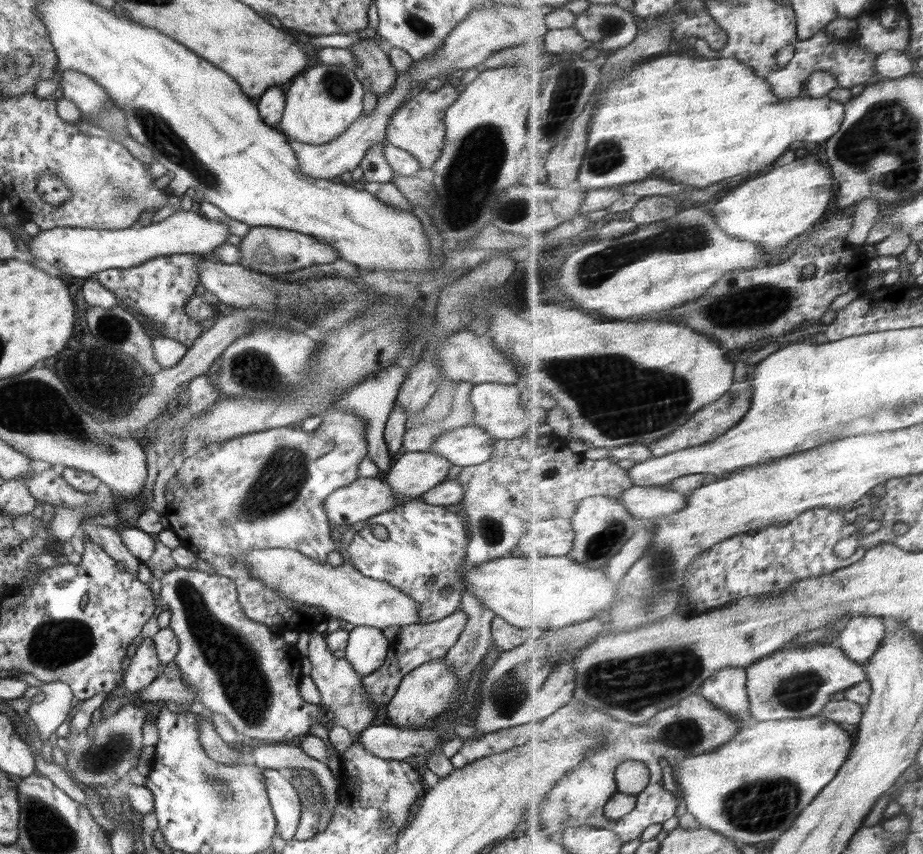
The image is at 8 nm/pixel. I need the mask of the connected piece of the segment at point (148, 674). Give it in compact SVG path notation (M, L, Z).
M140 637L132 663L124 669L123 684L128 692L140 692L160 673L160 659L156 656L153 637Z

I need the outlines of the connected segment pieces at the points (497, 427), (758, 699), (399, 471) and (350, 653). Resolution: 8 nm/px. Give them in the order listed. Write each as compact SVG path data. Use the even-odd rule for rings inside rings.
M484 383L474 385L470 392L473 425L494 439L514 439L535 433L557 433L562 423L557 413L547 408L526 408L520 401L520 387L514 384Z
M831 645L781 650L756 661L747 670L755 722L822 715L825 706L834 700L834 694L869 680L866 678L867 666L852 660L844 650Z
M406 451L384 474L396 497L405 501L419 499L421 494L445 480L453 464L443 456L426 452Z
M355 626L349 632L345 659L360 676L372 674L385 661L389 644L379 628Z

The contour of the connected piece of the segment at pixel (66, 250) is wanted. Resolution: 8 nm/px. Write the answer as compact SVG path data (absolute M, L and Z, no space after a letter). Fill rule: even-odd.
M180 209L163 221L148 226L130 226L120 230L53 228L41 230L30 240L30 254L37 260L56 266L64 274L88 279L106 269L132 269L151 258L170 254L204 254L226 243L228 227L197 211Z

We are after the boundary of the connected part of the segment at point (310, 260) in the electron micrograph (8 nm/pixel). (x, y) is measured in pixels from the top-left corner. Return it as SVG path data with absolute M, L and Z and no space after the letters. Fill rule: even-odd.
M268 225L251 227L237 247L240 251L240 265L251 271L271 276L296 272L296 269L311 265L319 265L328 269L331 263L339 259L337 250L313 236Z

